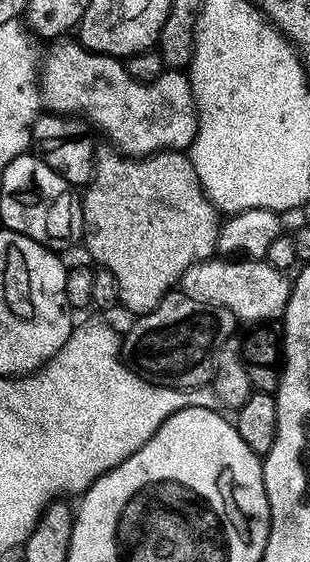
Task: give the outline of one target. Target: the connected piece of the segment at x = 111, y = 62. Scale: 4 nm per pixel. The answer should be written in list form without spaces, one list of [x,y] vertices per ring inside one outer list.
[[[64,39],[49,51],[48,57],[43,58],[42,72],[40,74],[40,88],[42,90],[43,100],[46,102],[47,108],[53,113],[62,113],[65,115],[75,115],[84,118],[85,121],[91,123],[97,130],[100,129],[105,133],[103,135],[120,153],[134,157],[149,157],[153,153],[162,152],[164,150],[187,150],[191,146],[193,139],[196,138],[196,132],[200,126],[200,110],[196,107],[196,96],[192,90],[192,82],[189,74],[184,71],[166,71],[157,79],[157,81],[139,81],[130,73],[127,64],[119,57],[111,57],[109,53],[96,53],[92,49],[88,49],[87,46],[81,44],[79,40]]]

